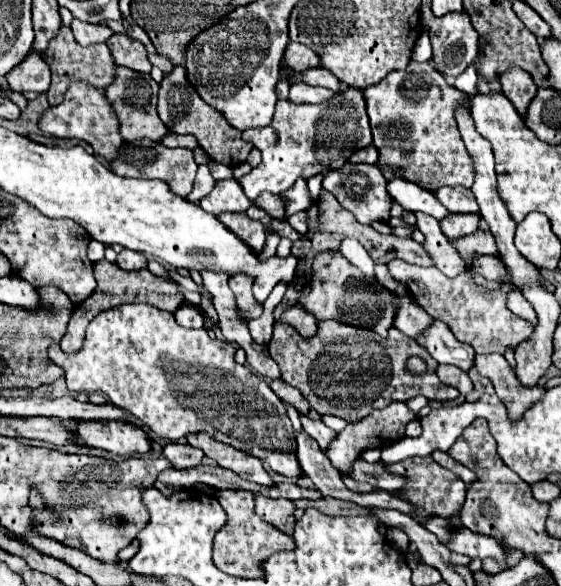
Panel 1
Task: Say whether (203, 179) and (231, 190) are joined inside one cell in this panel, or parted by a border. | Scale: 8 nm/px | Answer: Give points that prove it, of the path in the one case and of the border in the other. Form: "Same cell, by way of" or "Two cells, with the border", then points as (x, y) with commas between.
Two cells, with the border (200, 205), (200, 202), (204, 198), (206, 198), (206, 196), (208, 196), (210, 192), (212, 192), (217, 181)

